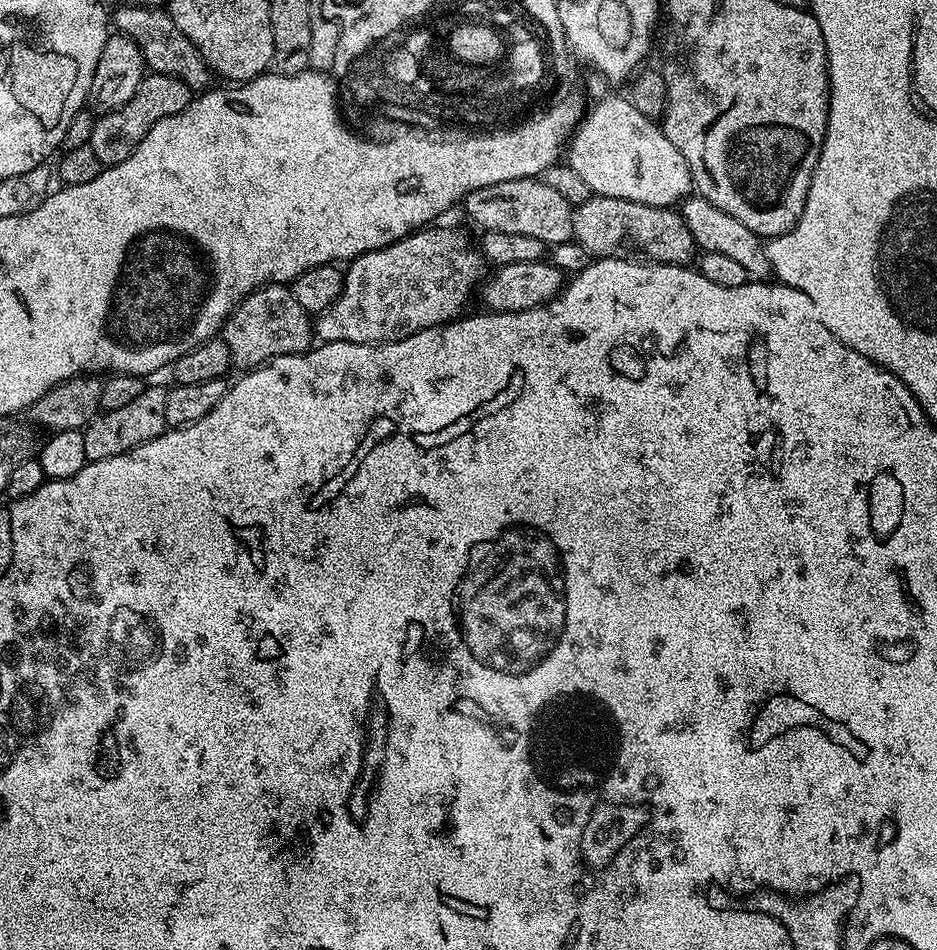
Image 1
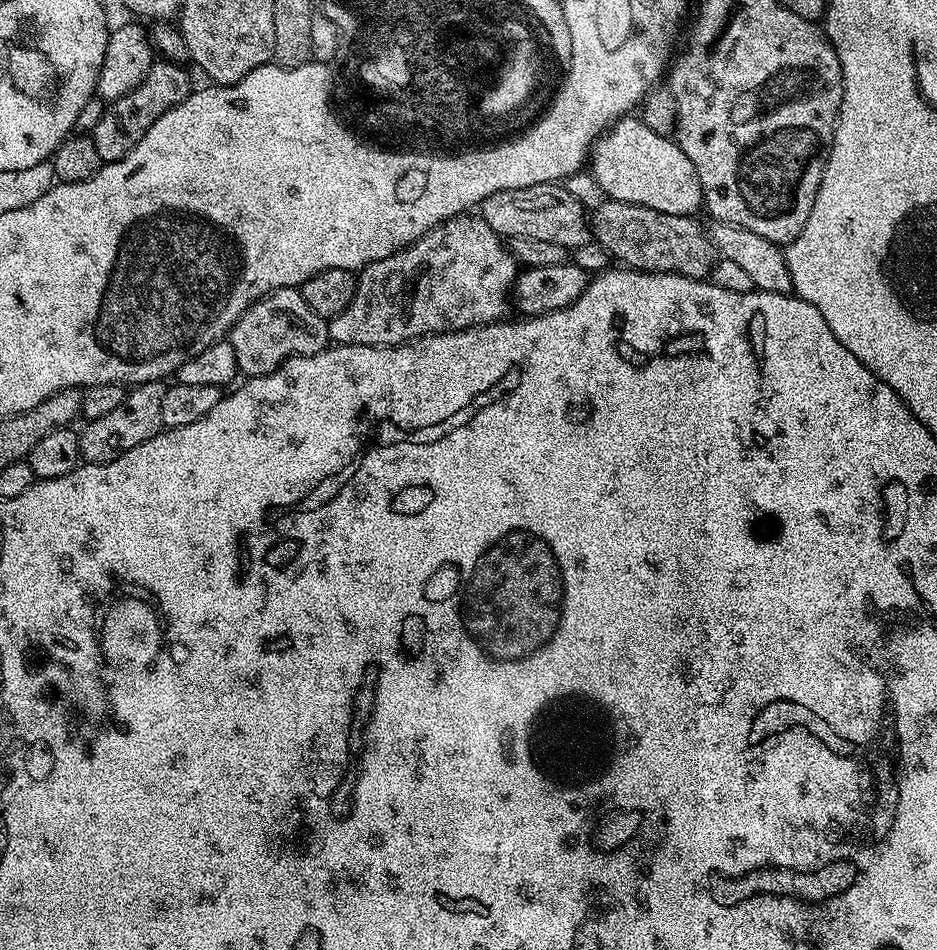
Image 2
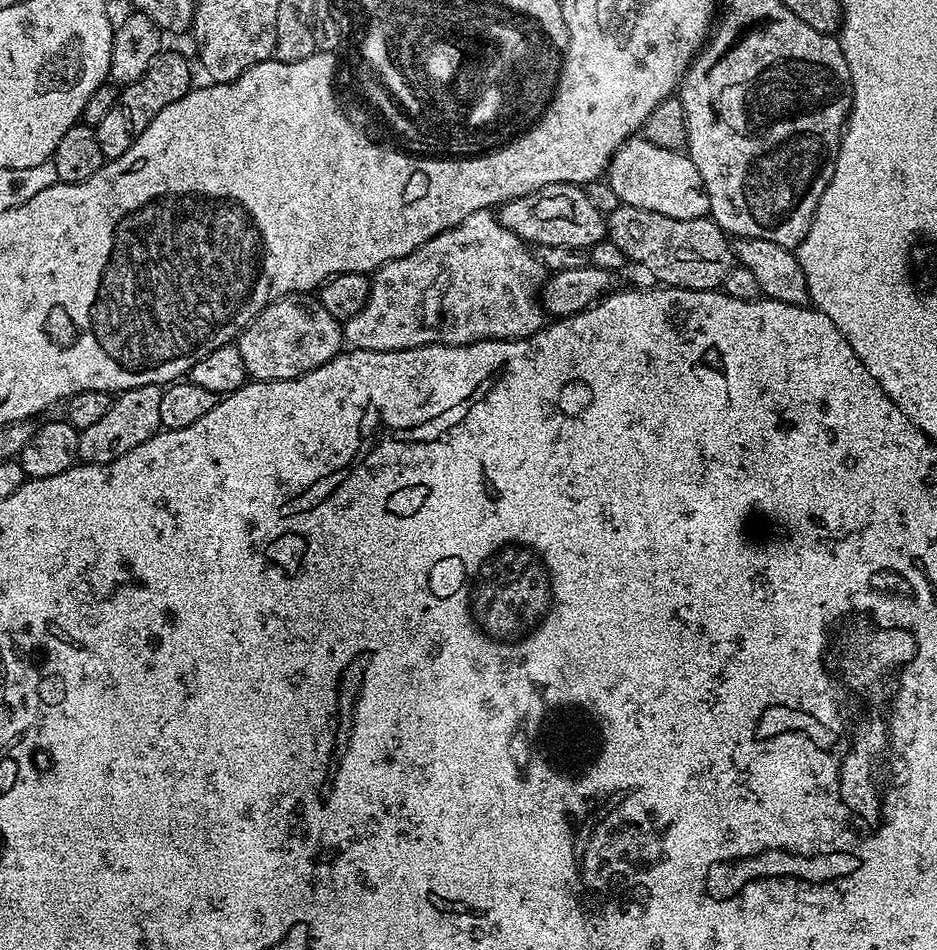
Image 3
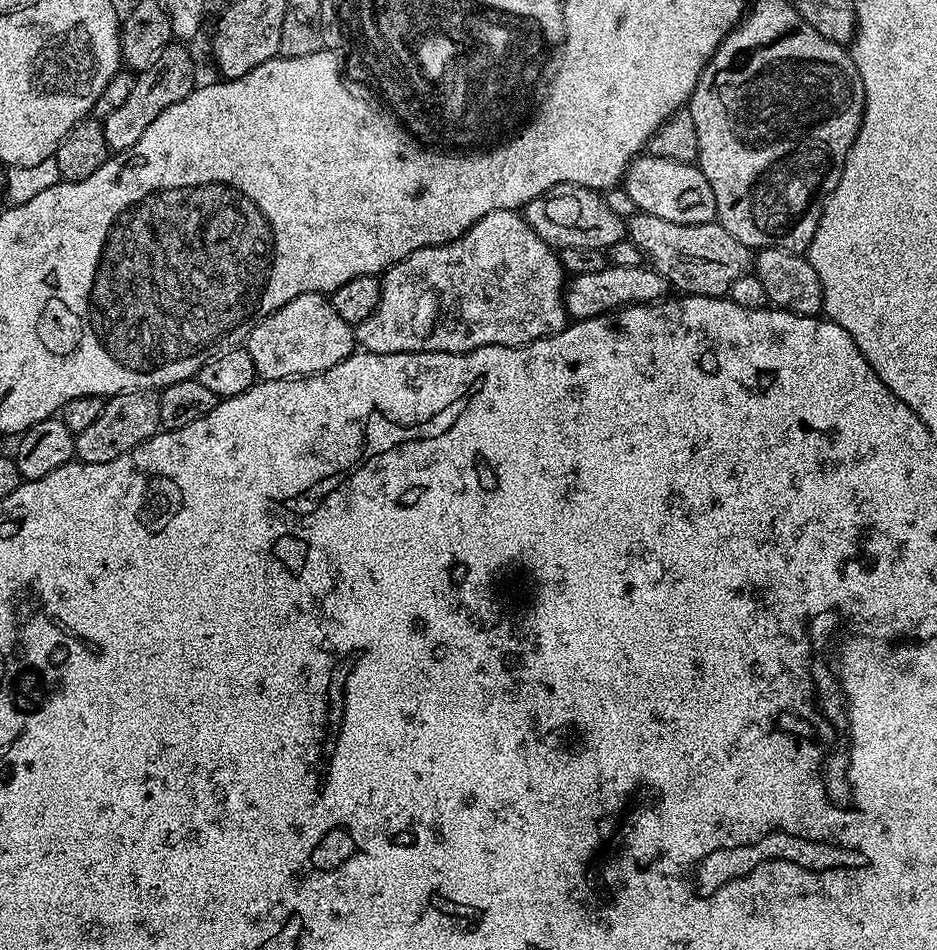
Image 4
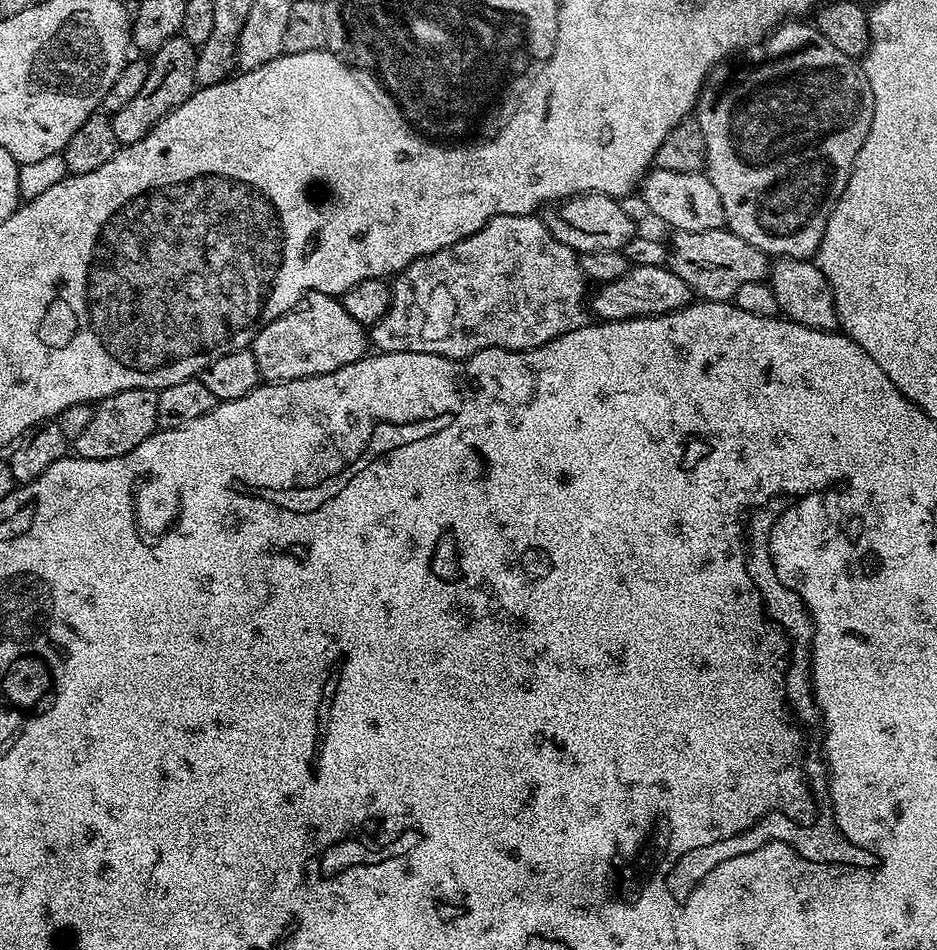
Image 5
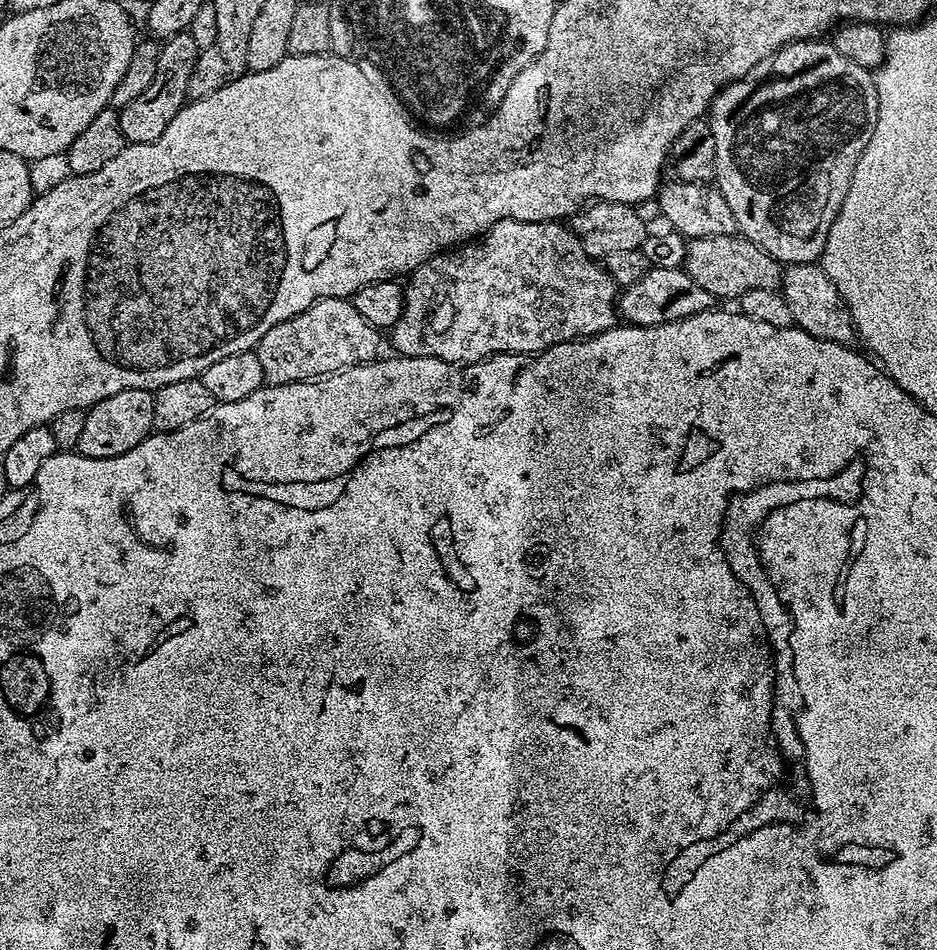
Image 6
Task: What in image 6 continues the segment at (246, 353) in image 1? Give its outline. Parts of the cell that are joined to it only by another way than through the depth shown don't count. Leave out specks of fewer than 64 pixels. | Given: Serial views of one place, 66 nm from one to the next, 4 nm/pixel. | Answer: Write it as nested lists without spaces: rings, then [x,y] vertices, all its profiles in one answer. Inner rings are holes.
[[[335,296],[314,302],[302,310],[302,314],[294,314],[294,318],[278,322],[278,326],[266,330],[254,351],[258,354],[258,363],[262,366],[262,374],[268,384],[293,384],[303,380],[319,380],[359,364],[368,364],[381,355],[380,336],[378,329],[370,326],[370,322],[366,322],[366,318],[354,310],[351,299]]]

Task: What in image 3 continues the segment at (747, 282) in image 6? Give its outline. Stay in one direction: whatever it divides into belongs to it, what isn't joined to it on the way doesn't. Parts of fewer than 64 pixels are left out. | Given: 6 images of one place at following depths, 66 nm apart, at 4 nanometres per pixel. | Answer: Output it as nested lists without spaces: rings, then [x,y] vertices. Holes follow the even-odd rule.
[[[621,204],[606,216],[606,223],[607,239],[612,240],[614,246],[618,246],[618,250],[622,250],[622,254],[626,254],[626,258],[633,265],[641,264],[650,275],[657,276],[661,285],[710,292],[723,285],[726,274],[730,274],[734,267],[734,248],[729,237],[708,216],[693,220],[666,218],[666,214],[654,214],[654,210],[642,210],[629,204]]]

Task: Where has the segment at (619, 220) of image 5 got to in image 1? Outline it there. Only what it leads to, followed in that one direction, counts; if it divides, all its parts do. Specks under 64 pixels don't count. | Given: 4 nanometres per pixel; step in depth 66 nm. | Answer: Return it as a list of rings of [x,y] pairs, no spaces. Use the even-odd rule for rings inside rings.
[[[542,178],[507,180],[494,186],[482,186],[482,190],[474,190],[464,197],[463,208],[480,230],[502,234],[527,234],[530,238],[538,238],[545,246],[573,239],[573,206]]]

